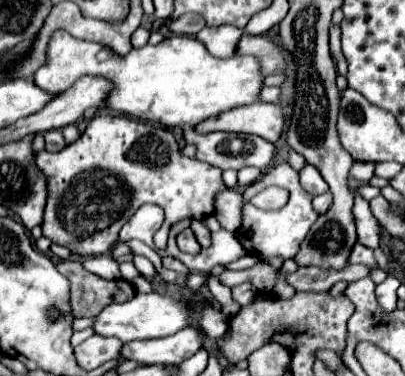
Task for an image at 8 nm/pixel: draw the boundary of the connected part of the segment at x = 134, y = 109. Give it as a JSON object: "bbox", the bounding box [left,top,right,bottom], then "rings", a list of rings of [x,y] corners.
{"bbox":[34,31,262,127],"rings":[[[56,31],[48,43],[48,63],[34,73],[34,83],[46,93],[58,95],[86,75],[104,77],[112,83],[102,109],[164,127],[196,125],[232,107],[254,103],[262,87],[262,75],[254,57],[216,59],[188,35],[174,35],[158,45],[144,45],[128,55],[118,55],[100,43],[80,41],[64,31]]]}

